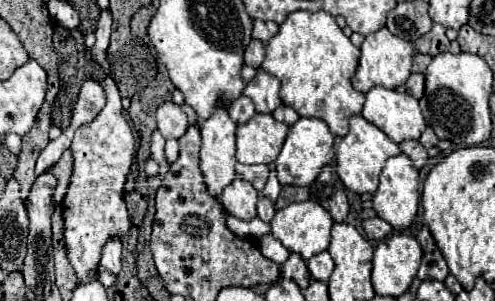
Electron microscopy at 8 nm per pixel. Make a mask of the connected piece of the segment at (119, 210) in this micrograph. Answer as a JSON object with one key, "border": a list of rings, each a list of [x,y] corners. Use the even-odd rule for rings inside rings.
{"border":[[[110,75],[102,81],[106,89],[106,105],[92,121],[92,125],[82,125],[70,145],[74,157],[74,171],[68,185],[68,193],[62,201],[64,215],[64,241],[68,251],[68,261],[74,267],[80,281],[92,277],[100,261],[100,249],[108,237],[122,237],[130,229],[130,219],[124,203],[124,183],[134,159],[134,135],[124,119],[124,109],[120,103],[120,93]]]}

